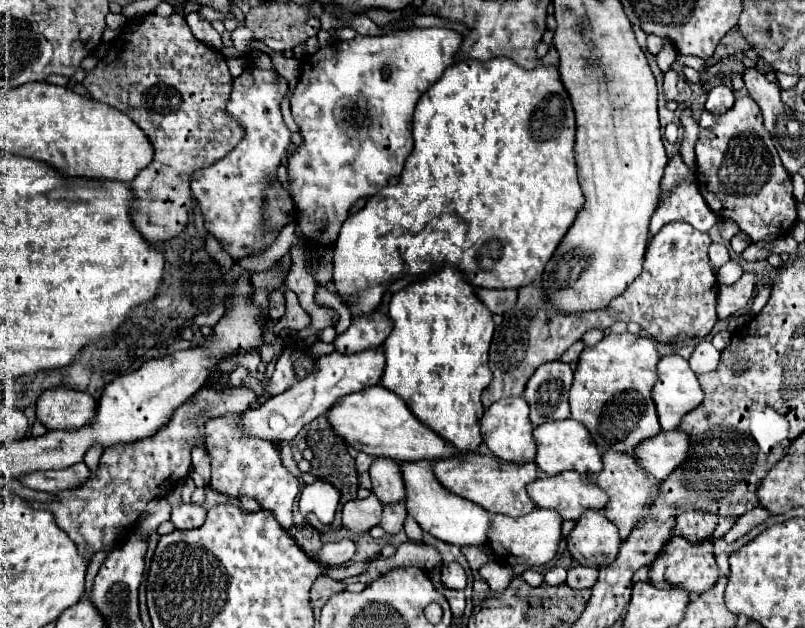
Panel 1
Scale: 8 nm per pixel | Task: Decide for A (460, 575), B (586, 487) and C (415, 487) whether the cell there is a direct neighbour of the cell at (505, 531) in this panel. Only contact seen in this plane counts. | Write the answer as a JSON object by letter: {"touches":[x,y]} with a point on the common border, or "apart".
{"A":"apart","B":{"touches":[552,508]},"C":{"touches":[489,530]}}

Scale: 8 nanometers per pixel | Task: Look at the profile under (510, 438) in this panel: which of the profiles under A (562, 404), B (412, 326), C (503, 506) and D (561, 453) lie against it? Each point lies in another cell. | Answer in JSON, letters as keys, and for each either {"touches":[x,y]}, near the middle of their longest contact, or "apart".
{"A":{"touches":[529,409]},"B":{"touches":[479,426]},"C":{"touches":[519,463]},"D":{"touches":[536,443]}}

